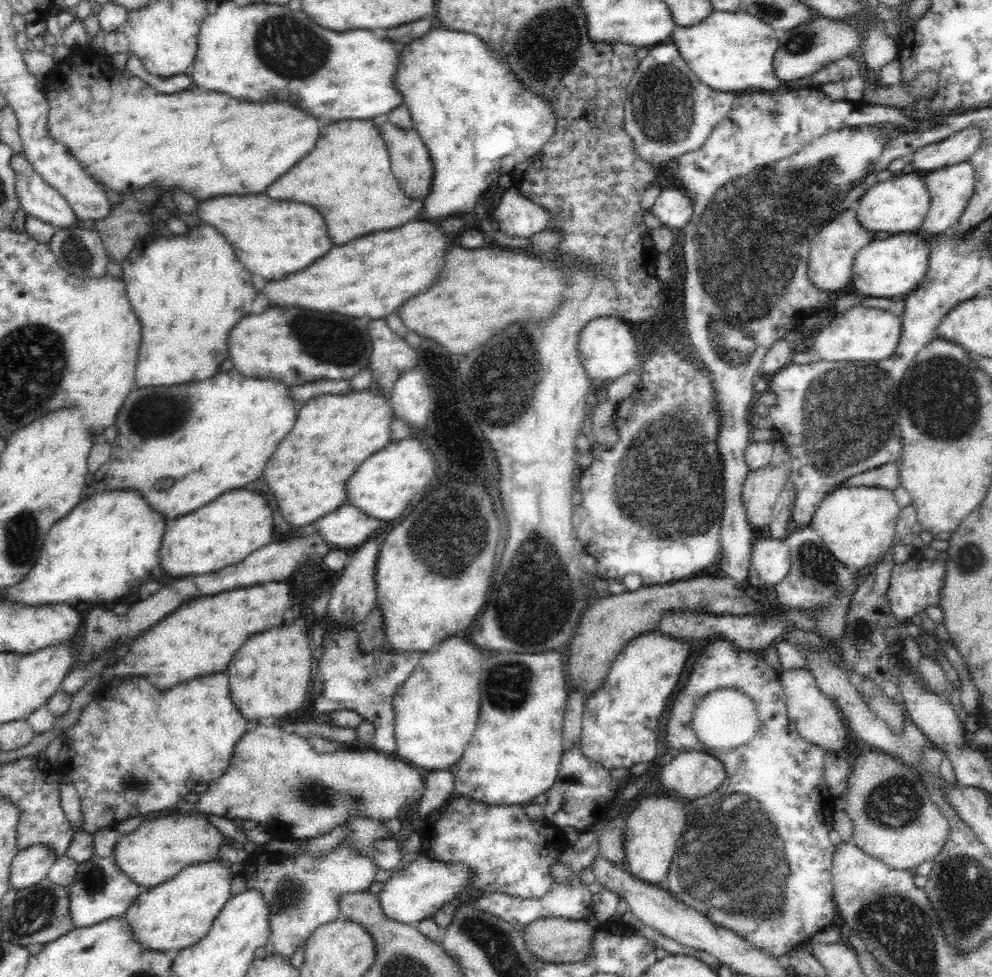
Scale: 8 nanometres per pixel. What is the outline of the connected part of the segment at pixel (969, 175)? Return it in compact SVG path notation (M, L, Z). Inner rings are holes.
M970 161L958 162L952 166L945 166L926 172L924 174L925 183L930 194L930 208L925 222L922 224L920 233L924 237L944 234L945 231L954 228L960 222L966 206L970 204L970 198L975 192L975 172Z

